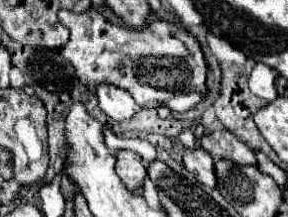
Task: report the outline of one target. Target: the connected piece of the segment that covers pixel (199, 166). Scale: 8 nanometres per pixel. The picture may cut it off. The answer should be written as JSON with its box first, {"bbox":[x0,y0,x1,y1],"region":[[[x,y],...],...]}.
{"bbox":[183,147,217,189],"region":[[[201,147],[185,149],[183,165],[203,185],[207,185],[211,189],[217,187],[217,179],[215,179],[215,171],[213,171],[213,159],[211,159],[211,155],[205,149],[201,149]]]}

